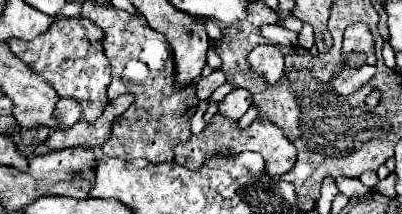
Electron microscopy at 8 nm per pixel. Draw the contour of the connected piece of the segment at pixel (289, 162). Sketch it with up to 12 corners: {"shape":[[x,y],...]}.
{"shape":[[215,115],[175,147],[175,163],[199,169],[215,153],[263,155],[267,173],[295,165],[293,143],[271,121],[237,129]]}

